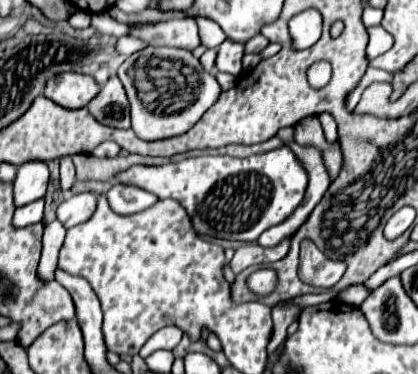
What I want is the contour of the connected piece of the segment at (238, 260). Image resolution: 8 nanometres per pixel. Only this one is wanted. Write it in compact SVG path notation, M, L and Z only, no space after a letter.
M283 239L279 245L275 247L261 247L257 243L247 243L243 247L239 247L235 251L235 257L231 259L231 269L233 273L239 273L243 271L245 267L251 267L251 265L257 265L257 263L273 263L273 261L279 261L285 257L287 249L289 249L289 243L291 239Z

